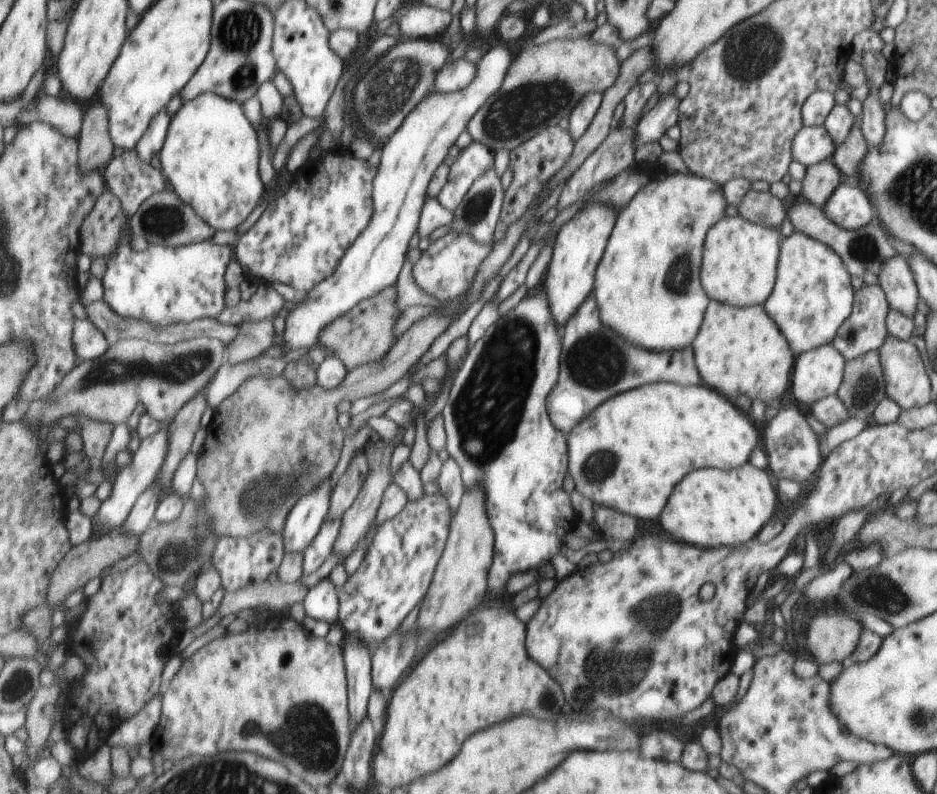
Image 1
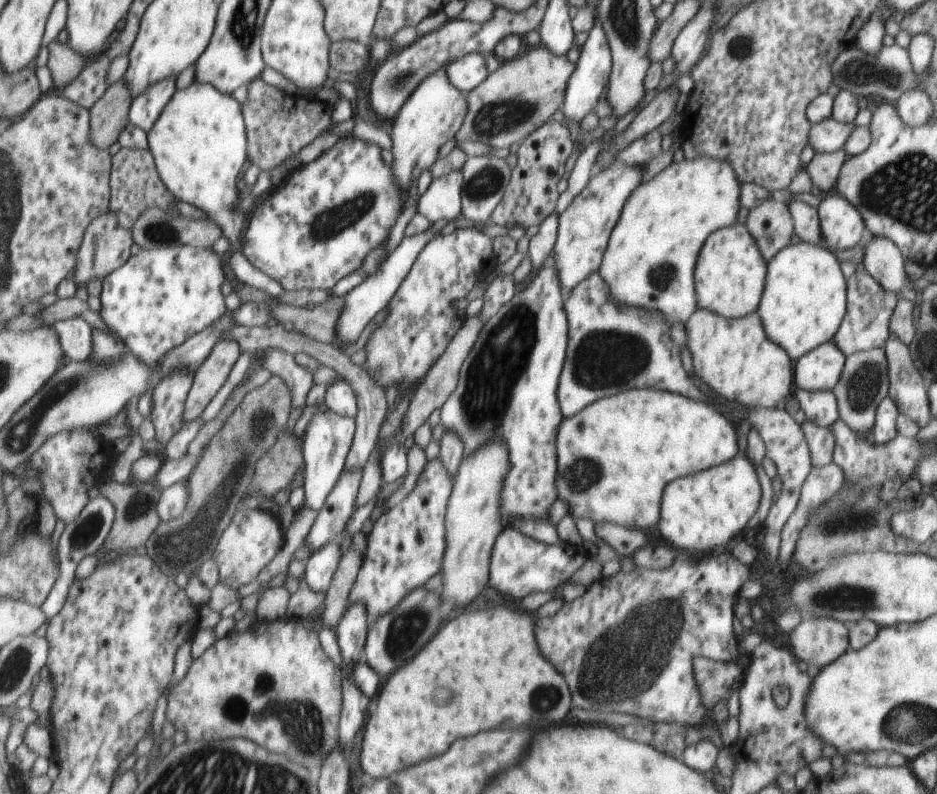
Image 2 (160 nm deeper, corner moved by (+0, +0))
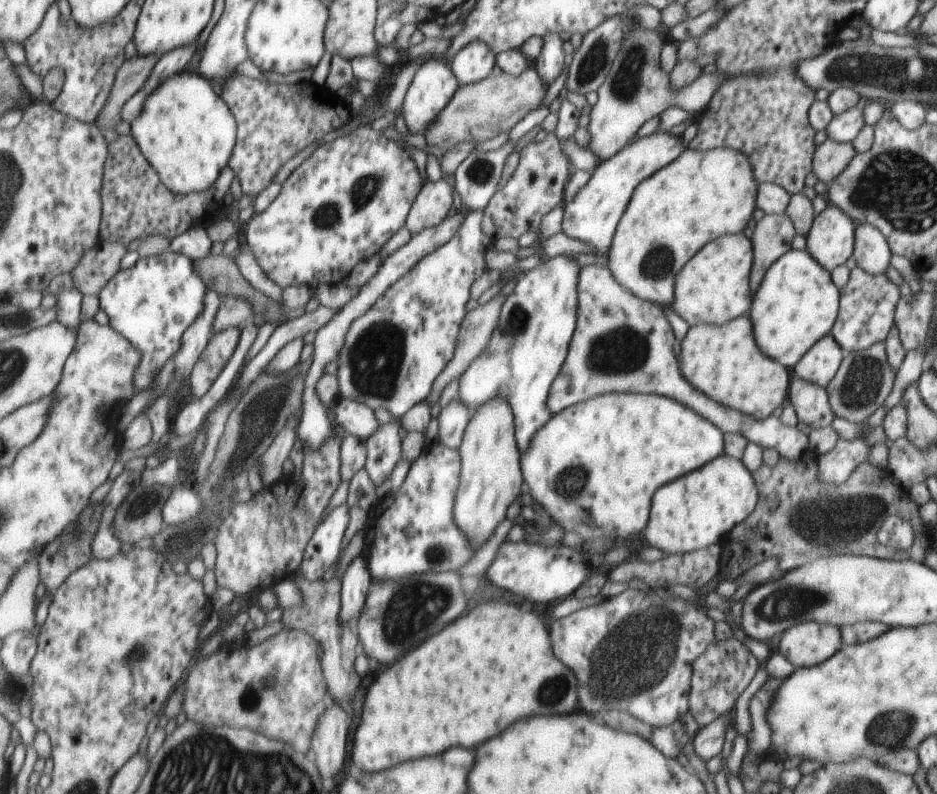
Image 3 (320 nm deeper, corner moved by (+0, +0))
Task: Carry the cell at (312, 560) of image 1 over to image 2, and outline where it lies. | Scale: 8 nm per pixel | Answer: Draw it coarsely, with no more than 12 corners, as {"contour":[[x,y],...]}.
{"contour":[[363,471],[341,473],[306,536],[311,554],[342,540]]}

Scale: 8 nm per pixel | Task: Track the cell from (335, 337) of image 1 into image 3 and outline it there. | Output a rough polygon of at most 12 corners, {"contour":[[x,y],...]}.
{"contour":[[233,254],[194,260],[208,289],[247,297],[254,314],[279,322],[281,304],[257,290]]}

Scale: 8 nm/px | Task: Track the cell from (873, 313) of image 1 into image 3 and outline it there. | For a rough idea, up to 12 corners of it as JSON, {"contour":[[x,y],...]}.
{"contour":[[857,266],[830,335],[846,354],[884,341],[899,292]]}

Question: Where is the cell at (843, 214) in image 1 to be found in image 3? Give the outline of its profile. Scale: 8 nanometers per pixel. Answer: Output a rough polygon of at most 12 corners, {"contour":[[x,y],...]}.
{"contour":[[827,204],[805,250],[831,272],[852,255],[855,222]]}

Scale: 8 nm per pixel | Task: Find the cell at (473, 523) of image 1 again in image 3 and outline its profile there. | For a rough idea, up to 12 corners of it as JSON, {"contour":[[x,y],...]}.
{"contour":[[497,395],[457,448],[453,518],[474,552],[519,494],[515,420]]}

